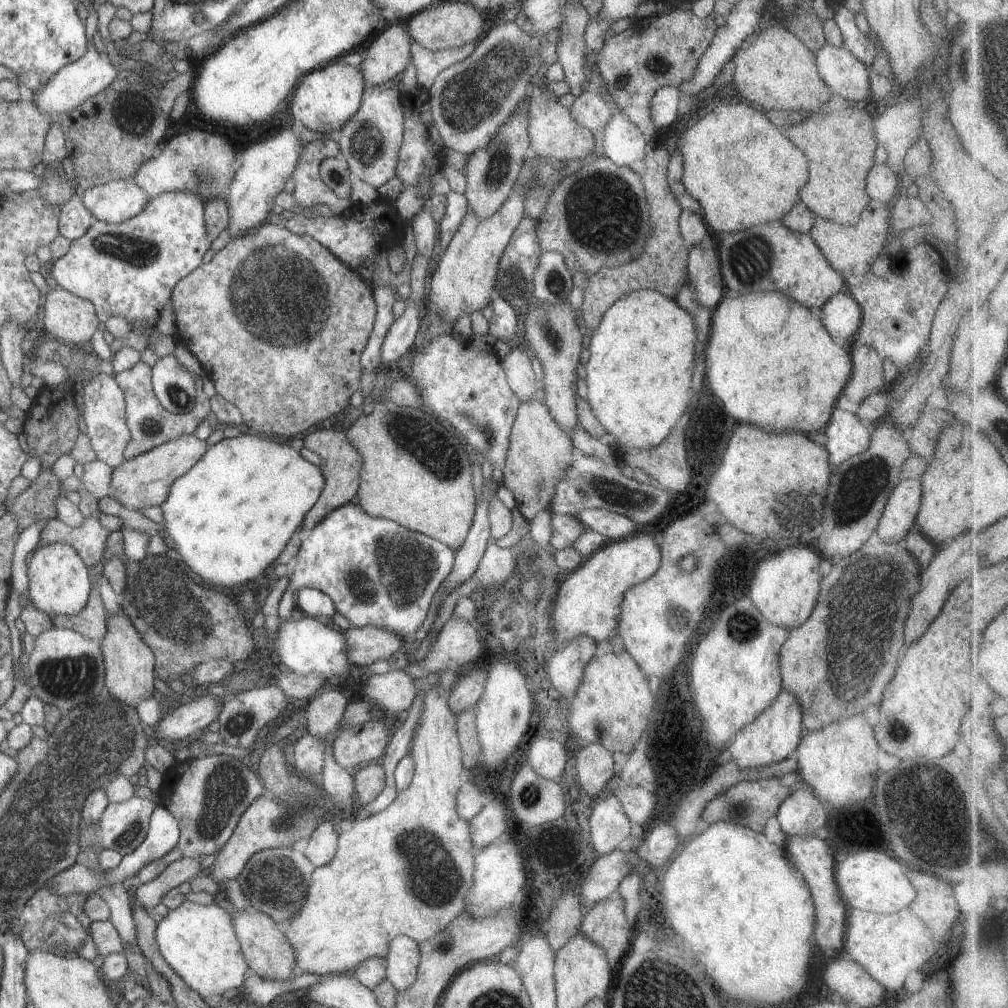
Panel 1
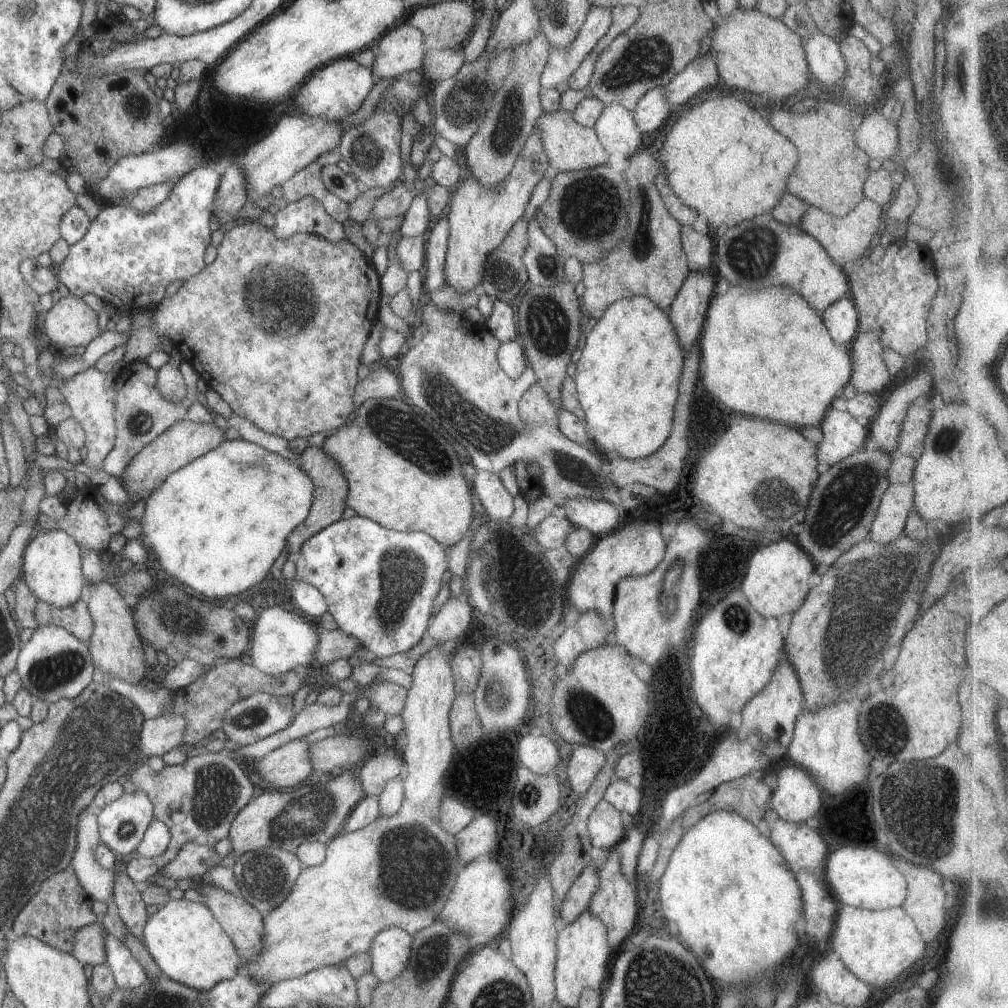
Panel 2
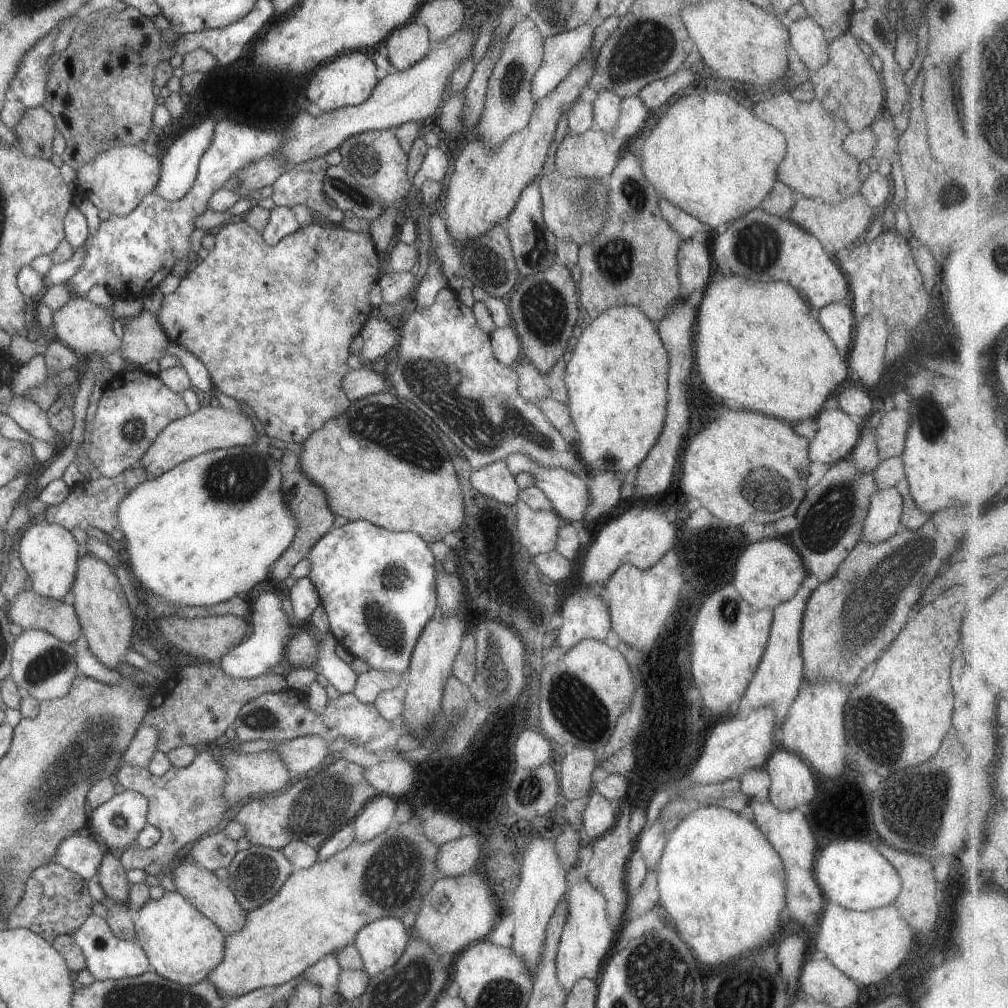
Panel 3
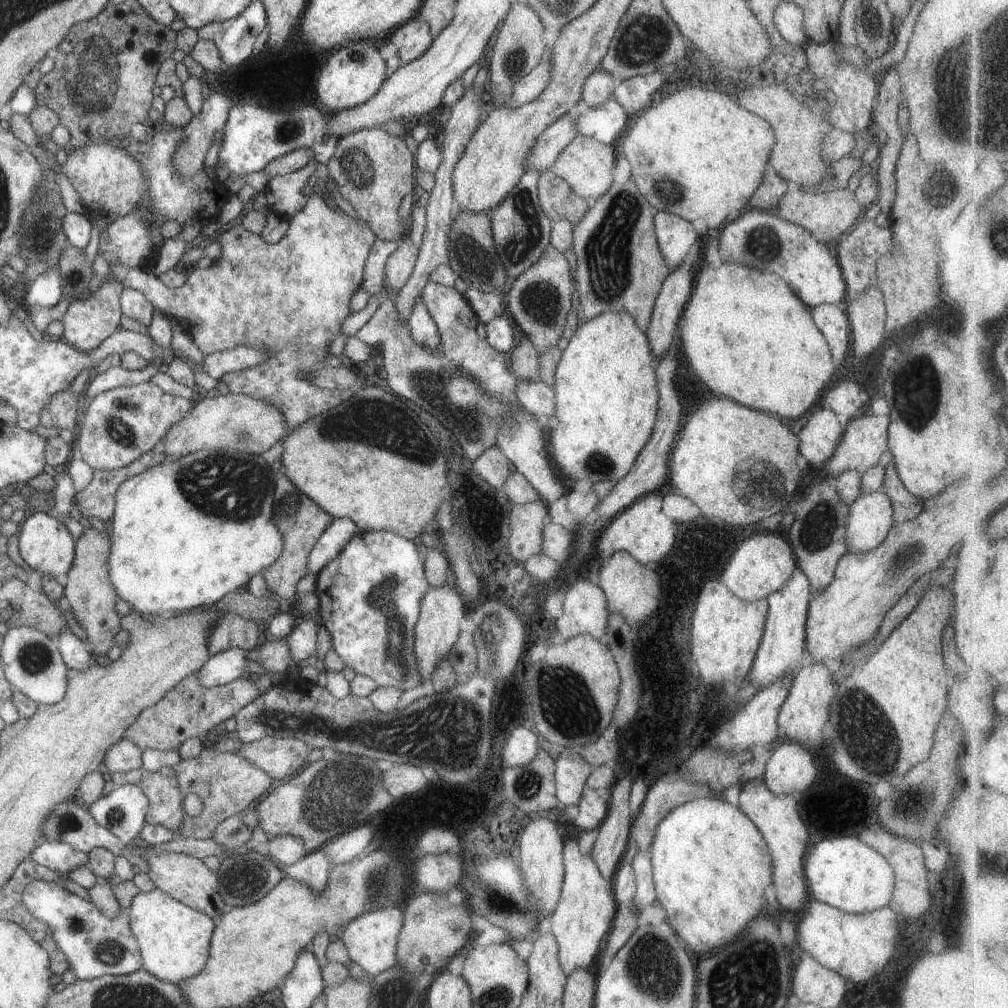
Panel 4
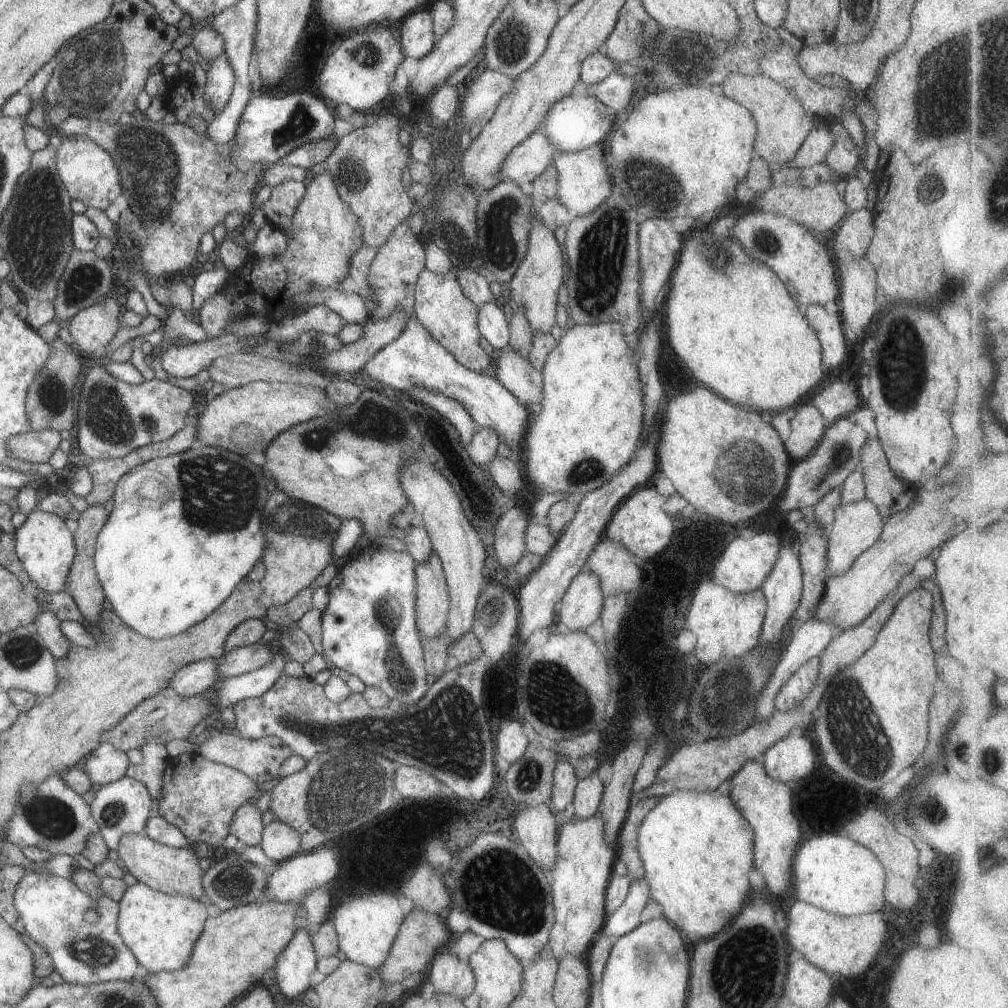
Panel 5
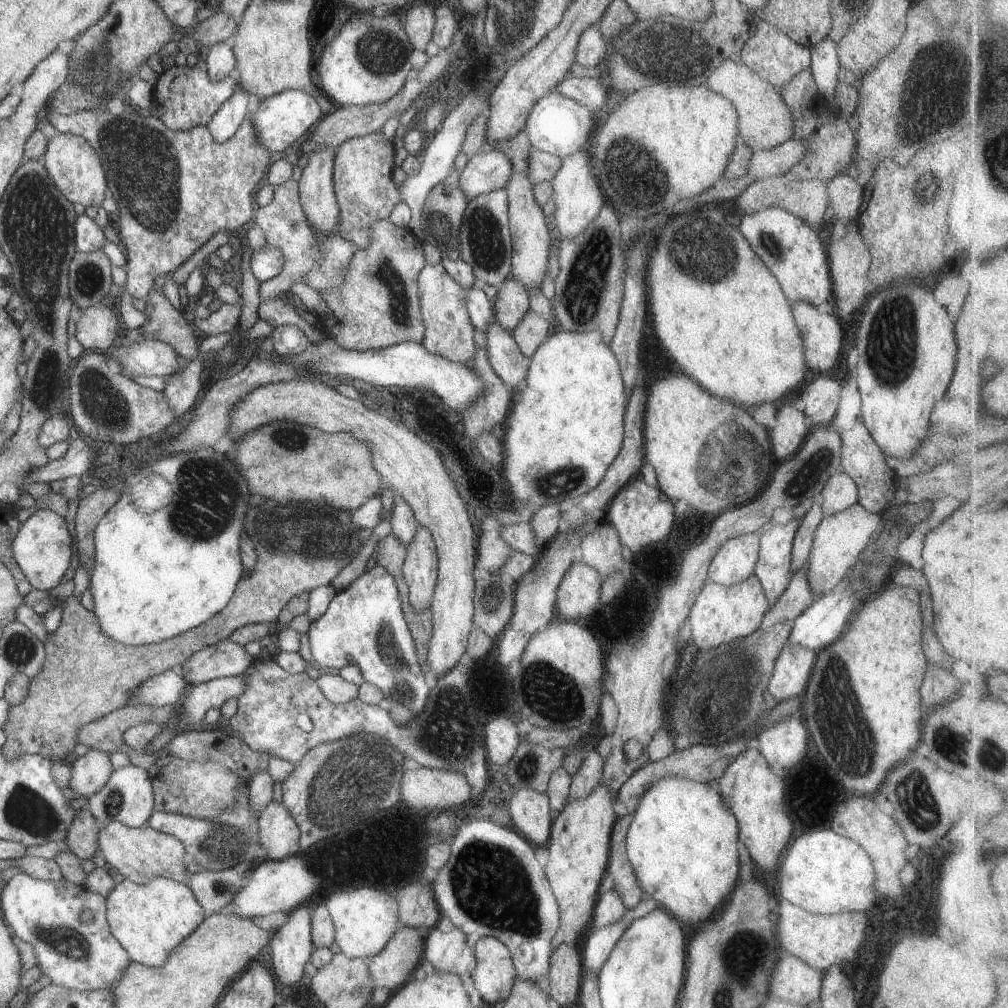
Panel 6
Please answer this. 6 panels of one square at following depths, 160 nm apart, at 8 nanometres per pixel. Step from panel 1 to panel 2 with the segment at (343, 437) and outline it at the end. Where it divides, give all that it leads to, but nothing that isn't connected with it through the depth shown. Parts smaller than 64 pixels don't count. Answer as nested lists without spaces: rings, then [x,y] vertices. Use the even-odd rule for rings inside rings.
[[[309,446],[303,451],[297,463],[300,468],[306,472],[314,483],[314,500],[311,504],[308,516],[304,522],[301,522],[288,535],[287,545],[290,553],[296,553],[300,547],[311,536],[326,528],[329,524],[336,522],[342,518],[344,510],[347,507],[347,494],[349,491],[349,484],[347,478],[343,475],[343,470],[339,467],[338,462],[331,459],[330,455],[321,447]]]

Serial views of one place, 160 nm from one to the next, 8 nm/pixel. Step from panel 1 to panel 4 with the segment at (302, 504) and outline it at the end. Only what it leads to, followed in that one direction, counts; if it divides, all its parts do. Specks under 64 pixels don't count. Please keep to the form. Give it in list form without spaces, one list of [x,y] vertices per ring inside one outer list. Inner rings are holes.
[[[202,450],[190,453],[175,461],[166,459],[152,468],[147,466],[146,470],[138,475],[138,478],[130,477],[130,480],[136,482],[136,488],[134,488],[136,492],[140,492],[140,488],[142,488],[142,494],[148,492],[146,494],[148,502],[122,504],[120,491],[118,500],[115,501],[115,511],[109,524],[109,535],[112,540],[109,554],[109,579],[118,591],[120,600],[124,599],[130,602],[132,608],[140,614],[167,618],[198,607],[215,605],[226,595],[238,591],[242,586],[246,586],[254,575],[262,574],[272,563],[279,559],[285,545],[283,534],[279,531],[273,517],[274,496],[272,496],[272,492],[274,492],[276,476],[276,473],[272,471],[270,465],[266,463],[261,455],[251,455],[240,451]]]

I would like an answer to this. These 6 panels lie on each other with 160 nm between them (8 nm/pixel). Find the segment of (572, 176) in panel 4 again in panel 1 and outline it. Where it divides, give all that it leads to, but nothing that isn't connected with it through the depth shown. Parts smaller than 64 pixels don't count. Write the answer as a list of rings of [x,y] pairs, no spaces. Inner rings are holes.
[[[538,86],[532,88],[528,109],[530,153],[542,158],[552,157],[564,162],[579,159],[592,159],[595,133],[580,126],[572,118],[570,109],[562,106],[556,99],[549,99],[541,94]]]

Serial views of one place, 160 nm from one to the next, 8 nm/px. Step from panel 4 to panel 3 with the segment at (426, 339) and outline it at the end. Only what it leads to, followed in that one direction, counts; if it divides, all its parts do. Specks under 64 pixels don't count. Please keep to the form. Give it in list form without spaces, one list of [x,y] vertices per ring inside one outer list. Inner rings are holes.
[[[431,242],[429,244],[429,253],[428,253],[429,263],[426,273],[424,274],[422,280],[418,282],[417,287],[414,290],[414,300],[418,302],[418,309],[429,307],[436,298],[436,295],[442,290],[446,289],[449,286],[449,280],[446,274],[446,271],[443,270],[439,258],[435,255],[435,244]]]

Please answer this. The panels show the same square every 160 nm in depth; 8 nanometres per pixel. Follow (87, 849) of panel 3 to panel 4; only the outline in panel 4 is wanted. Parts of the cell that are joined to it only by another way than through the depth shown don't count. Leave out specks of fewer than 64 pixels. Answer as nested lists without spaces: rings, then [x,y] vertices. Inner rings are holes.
[[[44,841],[33,850],[28,860],[66,875],[75,868],[87,866],[89,854],[74,850],[73,846],[62,841]]]

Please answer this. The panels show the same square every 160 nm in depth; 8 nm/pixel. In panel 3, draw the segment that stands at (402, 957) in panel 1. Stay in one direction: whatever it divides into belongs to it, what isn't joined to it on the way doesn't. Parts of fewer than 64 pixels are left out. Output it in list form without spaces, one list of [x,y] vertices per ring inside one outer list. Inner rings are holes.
[[[384,917],[367,924],[358,932],[354,946],[371,977],[393,967],[409,942],[409,932],[400,919]]]

